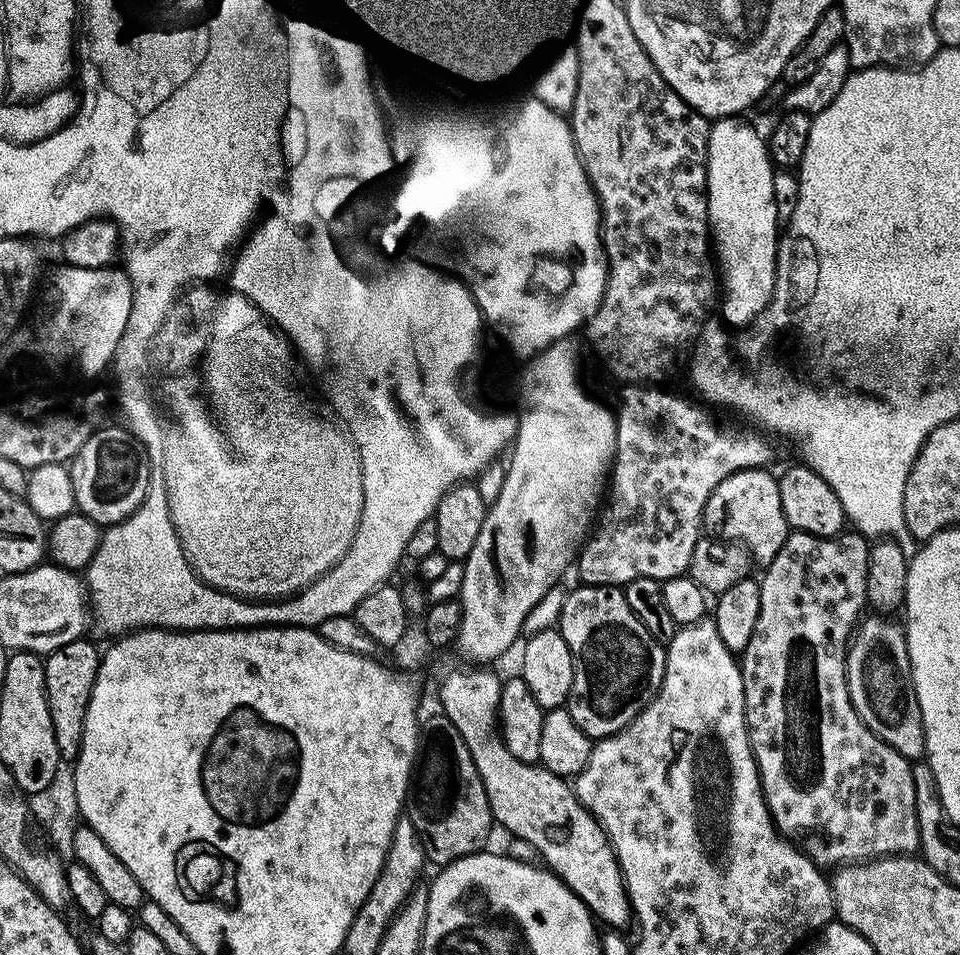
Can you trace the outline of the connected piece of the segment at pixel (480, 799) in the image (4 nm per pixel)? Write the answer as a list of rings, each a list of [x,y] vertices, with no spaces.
[[[443,714],[432,716],[423,721],[420,730],[420,747],[418,749],[420,772],[424,777],[420,780],[420,792],[413,791],[406,804],[406,815],[412,819],[418,834],[424,840],[424,855],[429,865],[443,866],[453,864],[467,856],[474,856],[485,847],[488,835],[494,829],[490,798],[486,798],[486,786],[478,774],[478,766],[474,766],[474,758],[462,738],[458,734],[458,726],[450,722]]]

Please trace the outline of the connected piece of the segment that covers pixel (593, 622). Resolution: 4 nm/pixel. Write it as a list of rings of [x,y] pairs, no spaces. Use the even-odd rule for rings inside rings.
[[[586,583],[579,587],[565,595],[558,621],[558,631],[566,638],[570,654],[578,657],[574,662],[574,682],[566,707],[570,718],[578,722],[578,730],[597,741],[618,734],[634,723],[641,710],[656,697],[666,674],[666,648],[652,637],[642,622],[638,622],[634,610],[630,610],[630,602],[626,602],[623,587]]]

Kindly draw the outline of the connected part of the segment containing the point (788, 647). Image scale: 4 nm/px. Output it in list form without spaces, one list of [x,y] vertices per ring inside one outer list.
[[[845,530],[838,536],[815,536],[805,532],[789,531],[782,550],[763,569],[764,577],[759,577],[761,608],[758,610],[757,625],[750,637],[749,645],[739,661],[744,683],[744,721],[748,727],[748,741],[756,759],[756,769],[760,775],[760,785],[764,791],[764,801],[768,803],[768,813],[785,840],[792,841],[804,855],[818,866],[858,864],[869,860],[879,860],[881,856],[911,856],[919,853],[918,814],[914,798],[914,778],[912,764],[898,750],[882,742],[858,718],[850,702],[846,682],[846,658],[852,633],[862,619],[867,600],[867,566],[870,544],[855,530]]]

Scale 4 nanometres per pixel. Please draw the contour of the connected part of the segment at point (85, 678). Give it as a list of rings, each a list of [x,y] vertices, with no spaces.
[[[88,638],[66,642],[66,646],[58,646],[58,650],[43,657],[50,718],[54,722],[54,742],[58,742],[61,761],[75,761],[80,753],[88,703],[92,697],[92,687],[96,685],[101,659],[101,649],[96,649]]]

